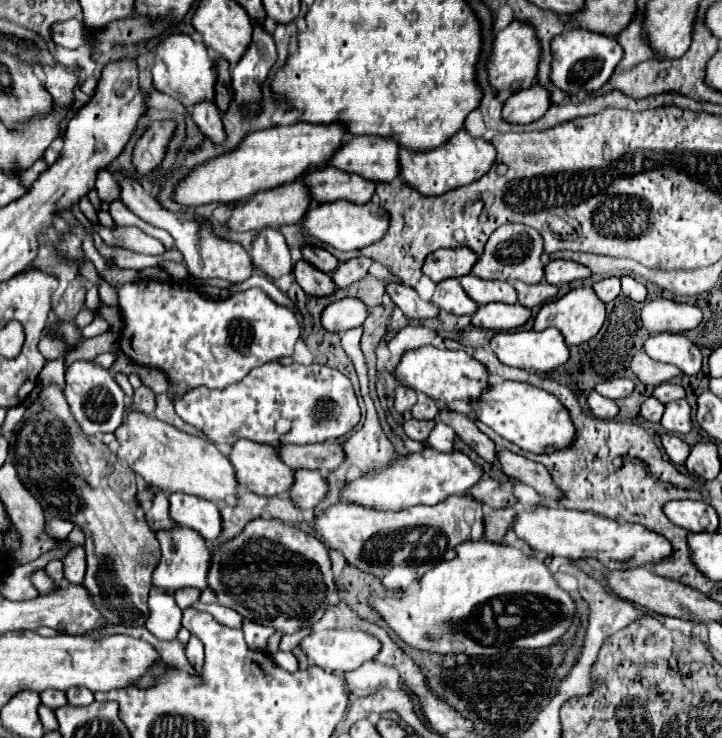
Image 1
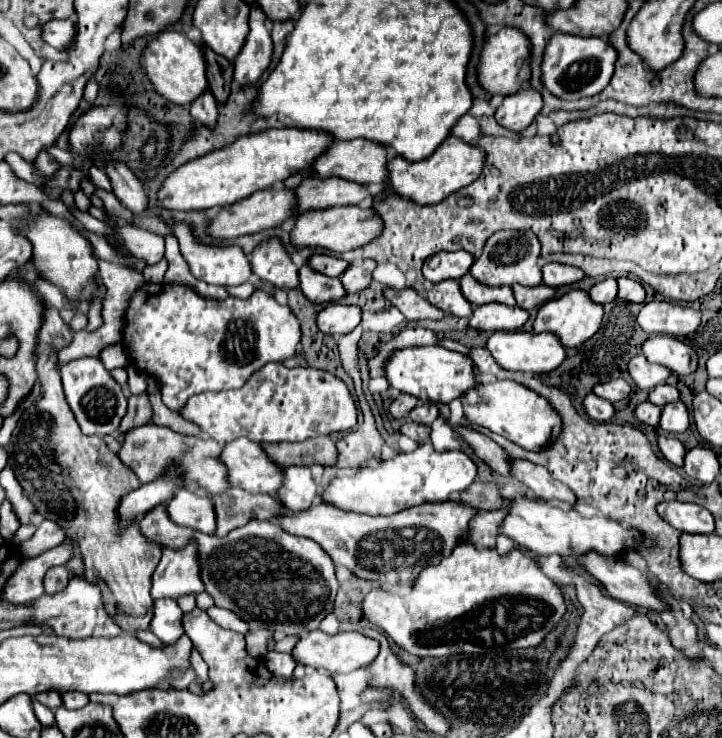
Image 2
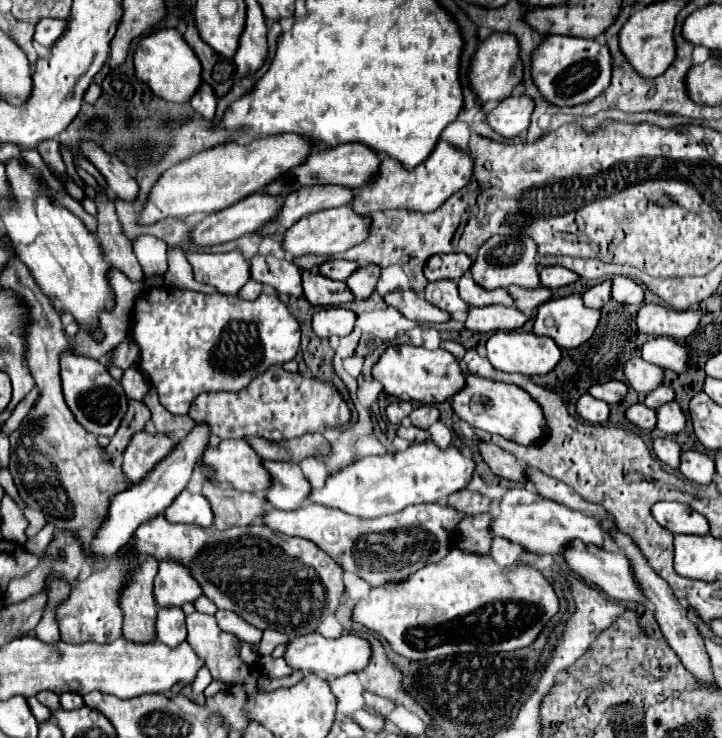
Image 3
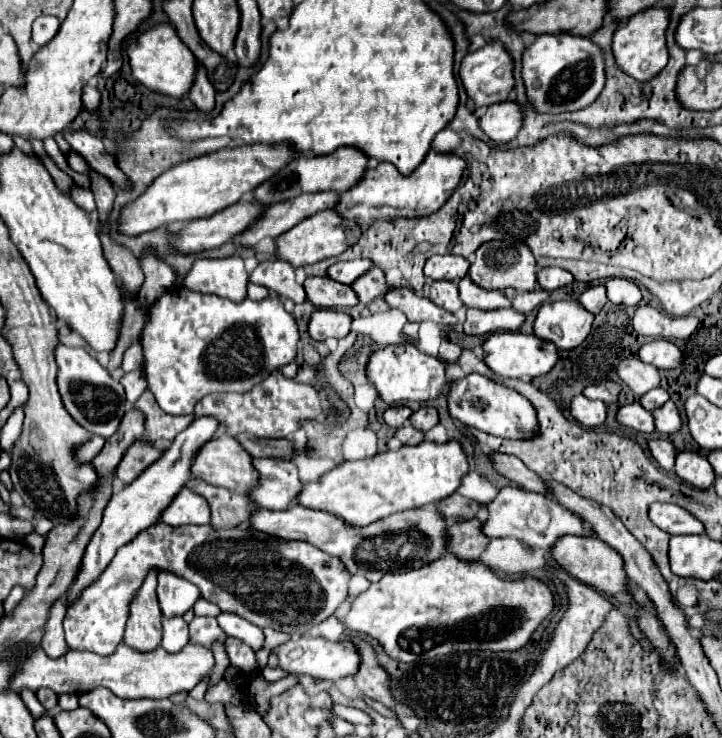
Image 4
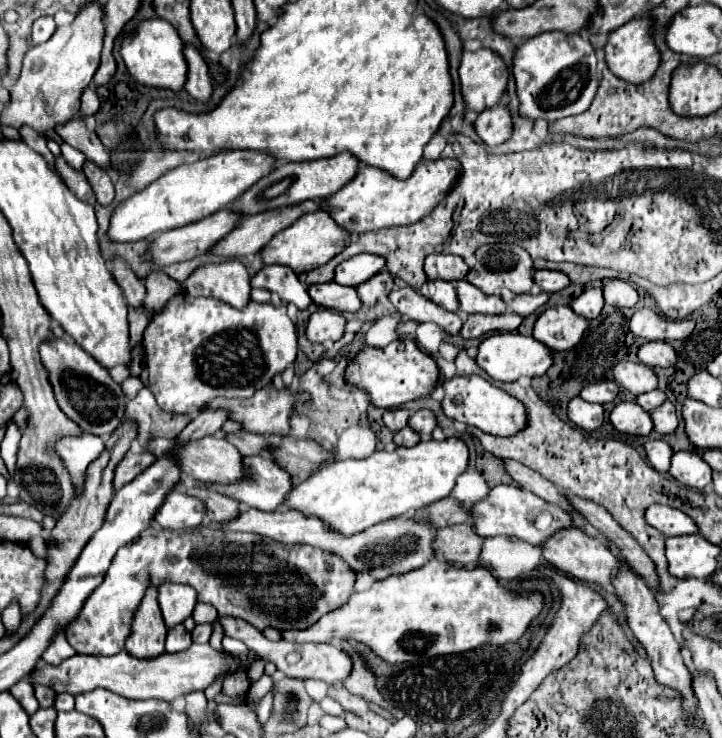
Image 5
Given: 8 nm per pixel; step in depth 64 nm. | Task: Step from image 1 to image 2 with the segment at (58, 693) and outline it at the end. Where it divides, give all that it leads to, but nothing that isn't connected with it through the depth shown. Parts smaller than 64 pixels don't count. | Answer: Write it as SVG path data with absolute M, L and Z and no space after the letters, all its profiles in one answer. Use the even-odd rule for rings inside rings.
M48 690L48 692L44 692L44 694L38 694L36 700L42 702L44 706L52 708L52 710L58 708L58 706L62 706L62 696L60 696L58 692L54 692L54 690Z

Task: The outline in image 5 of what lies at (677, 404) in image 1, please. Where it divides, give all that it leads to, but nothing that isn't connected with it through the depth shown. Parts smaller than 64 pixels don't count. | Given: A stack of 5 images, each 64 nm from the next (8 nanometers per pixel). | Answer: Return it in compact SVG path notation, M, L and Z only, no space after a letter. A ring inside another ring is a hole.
M670 400L664 402L664 406L656 408L650 412L652 422L654 422L654 430L658 434L672 434L678 428L678 418L676 418L676 408Z

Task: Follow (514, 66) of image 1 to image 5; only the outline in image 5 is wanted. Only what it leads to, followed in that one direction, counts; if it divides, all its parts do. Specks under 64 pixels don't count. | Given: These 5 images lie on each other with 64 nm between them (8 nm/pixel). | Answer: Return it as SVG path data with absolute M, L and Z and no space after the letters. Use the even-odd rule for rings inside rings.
M494 50L464 52L460 62L460 88L468 110L482 112L500 104L508 86L508 66Z

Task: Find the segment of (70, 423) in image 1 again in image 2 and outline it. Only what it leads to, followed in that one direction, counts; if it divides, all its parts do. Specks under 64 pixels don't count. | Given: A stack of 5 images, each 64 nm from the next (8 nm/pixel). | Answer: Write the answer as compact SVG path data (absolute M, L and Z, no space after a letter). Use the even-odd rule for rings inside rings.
M48 302L44 310L44 322L38 334L38 380L42 384L42 394L34 402L34 412L24 412L20 418L18 426L12 432L10 444L8 444L8 464L12 466L18 482L34 502L36 510L44 516L50 518L66 528L66 536L76 538L78 542L78 552L84 558L86 574L84 578L88 582L94 582L102 590L102 600L104 600L104 610L108 616L114 618L114 622L124 630L124 632L134 632L134 630L146 630L148 622L152 620L152 596L150 596L150 578L152 572L156 570L162 552L156 542L150 538L144 538L138 520L134 520L128 526L122 526L120 516L118 516L118 504L120 500L136 490L140 486L140 480L132 470L128 470L120 458L106 446L106 442L100 436L84 436L80 432L78 422L74 420L74 414L64 398L62 392L62 382L60 374L56 370L56 352L72 342L74 332L70 326L60 318L58 310L52 308Z

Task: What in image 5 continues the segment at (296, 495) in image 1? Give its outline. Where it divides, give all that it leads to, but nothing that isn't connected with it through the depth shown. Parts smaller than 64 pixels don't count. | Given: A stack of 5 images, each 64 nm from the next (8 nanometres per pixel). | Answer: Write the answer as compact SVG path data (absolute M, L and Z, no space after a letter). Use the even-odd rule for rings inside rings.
M246 456L244 464L248 468L246 480L238 486L212 486L222 494L228 494L242 504L266 512L274 512L284 504L284 498L292 490L292 474L286 472L270 456Z

